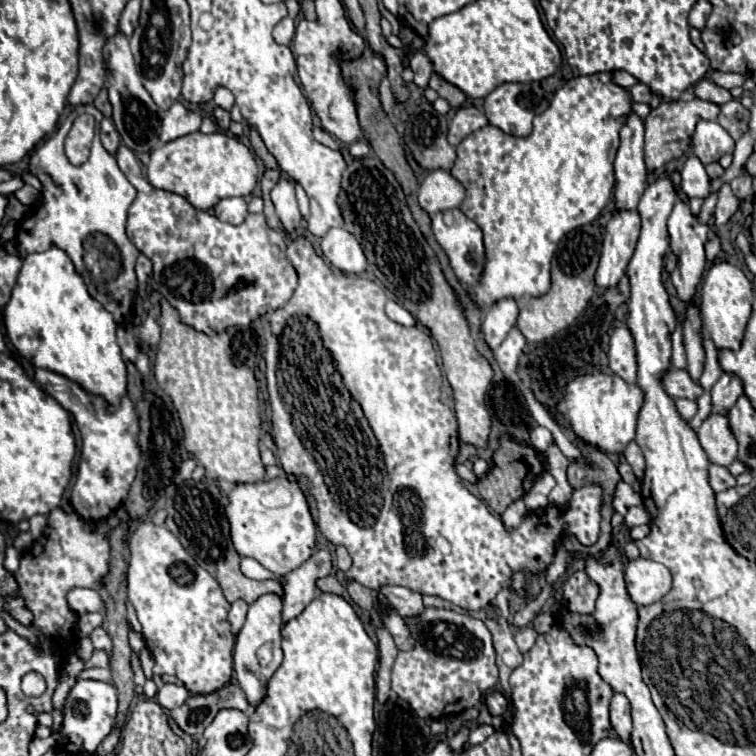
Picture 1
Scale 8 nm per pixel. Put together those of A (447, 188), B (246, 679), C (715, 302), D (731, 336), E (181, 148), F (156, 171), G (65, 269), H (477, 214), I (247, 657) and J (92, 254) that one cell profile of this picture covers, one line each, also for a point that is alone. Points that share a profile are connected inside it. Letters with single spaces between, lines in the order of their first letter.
A
B I
C D
E F
G
H
J

